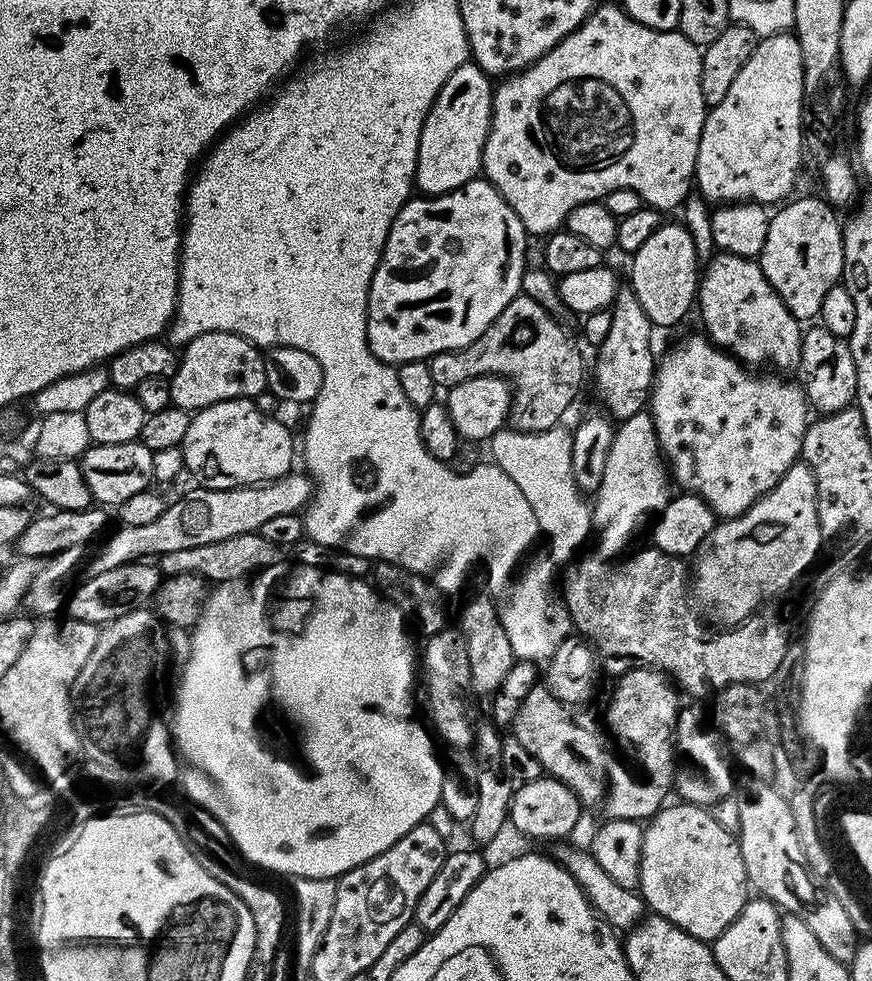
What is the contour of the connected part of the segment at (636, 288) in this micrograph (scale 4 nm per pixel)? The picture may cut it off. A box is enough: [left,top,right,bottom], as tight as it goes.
[630,223,702,329]

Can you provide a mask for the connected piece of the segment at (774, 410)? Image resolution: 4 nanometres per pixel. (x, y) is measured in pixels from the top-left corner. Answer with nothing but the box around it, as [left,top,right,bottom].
[650,335,810,517]

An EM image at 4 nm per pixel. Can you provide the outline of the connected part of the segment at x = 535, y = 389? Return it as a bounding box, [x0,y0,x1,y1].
[428,295,580,432]

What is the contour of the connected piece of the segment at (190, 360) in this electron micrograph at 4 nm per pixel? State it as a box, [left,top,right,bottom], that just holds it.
[170,332,268,414]

